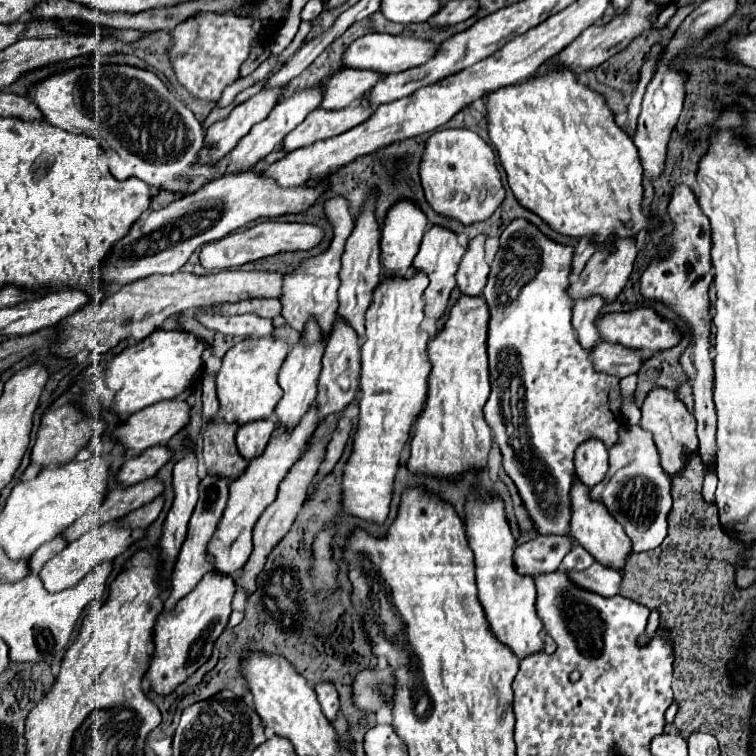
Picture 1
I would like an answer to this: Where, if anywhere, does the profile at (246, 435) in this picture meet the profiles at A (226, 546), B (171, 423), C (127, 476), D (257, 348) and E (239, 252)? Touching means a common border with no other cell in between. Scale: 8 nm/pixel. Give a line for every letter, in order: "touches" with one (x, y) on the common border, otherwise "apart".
A: touches (266, 446)
B: apart
C: apart
D: touches (254, 420)
E: apart

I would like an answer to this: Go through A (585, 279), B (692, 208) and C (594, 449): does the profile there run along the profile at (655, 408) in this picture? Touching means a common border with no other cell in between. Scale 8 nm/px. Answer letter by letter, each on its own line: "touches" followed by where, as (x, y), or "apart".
A: apart
B: touches (695, 432)
C: apart

